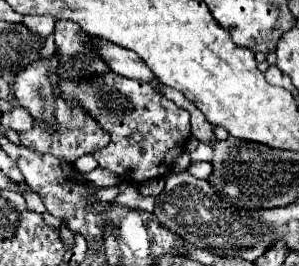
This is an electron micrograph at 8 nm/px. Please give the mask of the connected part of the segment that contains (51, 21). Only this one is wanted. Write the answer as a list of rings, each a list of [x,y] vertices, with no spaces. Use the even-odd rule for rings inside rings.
[[[23,16],[23,24],[29,30],[37,32],[39,36],[49,36],[53,32],[53,28],[55,28],[55,18],[47,18],[47,16],[43,16],[43,18],[39,18],[39,16]]]

